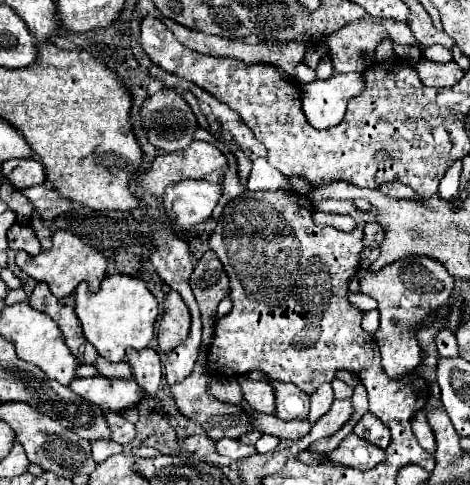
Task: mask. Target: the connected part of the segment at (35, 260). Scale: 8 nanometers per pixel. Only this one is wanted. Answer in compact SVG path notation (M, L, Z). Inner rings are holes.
M58 229L54 233L52 241L54 241L54 245L48 251L40 251L36 257L30 257L28 253L18 251L16 253L16 265L26 275L34 277L36 281L46 281L56 297L70 295L78 287L78 283L82 283L82 281L88 281L90 289L98 291L102 279L106 277L106 265L108 265L106 257L100 251L86 245L78 235L74 235L74 233L66 231L66 229Z

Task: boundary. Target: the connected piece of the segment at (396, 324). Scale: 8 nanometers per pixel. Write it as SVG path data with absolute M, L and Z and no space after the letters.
M402 257L402 261L394 261L394 265L386 265L382 271L366 273L360 277L362 293L374 297L378 301L380 311L380 327L374 333L374 339L382 353L382 367L388 377L398 379L414 371L420 357L420 347L414 339L414 329L418 323L426 319L426 315L434 309L440 309L454 291L454 277L446 273L444 265L438 265L432 257Z

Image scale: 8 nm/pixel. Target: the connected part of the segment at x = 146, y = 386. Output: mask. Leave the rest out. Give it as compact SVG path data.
M128 349L126 361L132 367L134 379L140 383L140 387L148 393L154 395L160 387L160 377L162 377L162 367L160 367L160 357L154 349Z

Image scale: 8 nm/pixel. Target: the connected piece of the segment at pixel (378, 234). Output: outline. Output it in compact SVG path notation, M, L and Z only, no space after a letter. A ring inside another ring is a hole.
M366 223L364 227L364 245L366 247L378 247L384 237L384 231L378 223Z

